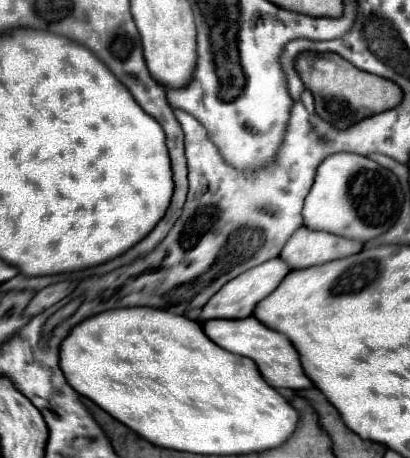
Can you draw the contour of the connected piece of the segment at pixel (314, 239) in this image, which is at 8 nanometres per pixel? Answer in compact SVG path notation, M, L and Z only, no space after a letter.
M297 229L281 251L281 259L291 269L307 269L327 261L345 259L361 251L361 241L333 237L331 233L313 233L311 229Z

